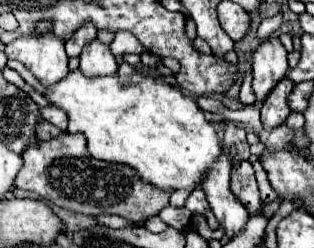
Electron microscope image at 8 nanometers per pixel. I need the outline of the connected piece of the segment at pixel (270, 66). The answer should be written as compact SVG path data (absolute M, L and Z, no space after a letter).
M277 38L259 44L253 52L253 92L257 104L265 102L269 92L285 78L287 70L287 52Z

